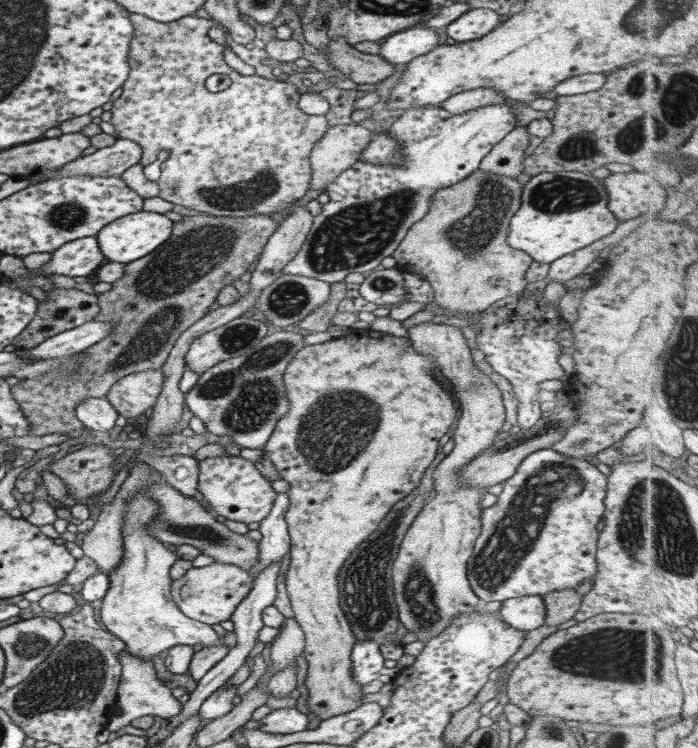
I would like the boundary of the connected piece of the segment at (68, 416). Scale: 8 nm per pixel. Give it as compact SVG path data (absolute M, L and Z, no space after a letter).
M203 213L199 216L183 216L180 221L173 222L171 228L172 232L167 241L152 250L149 255L125 264L123 278L111 282L108 291L96 295L98 313L101 316L95 314L92 320L123 320L123 324L117 326L116 323L111 323L111 332L107 338L77 352L77 357L83 357L83 362L77 366L77 370L73 370L73 374L59 372L59 366L55 364L46 374L29 380L21 378L17 384L9 386L21 413L31 423L31 435L62 434L66 438L82 435L84 426L73 415L75 405L87 397L105 397L111 385L128 374L159 368L166 356L169 356L173 343L181 332L209 312L208 308L216 300L221 288L239 278L250 267L251 262L259 258L263 245L276 230L277 223L271 214L251 214L233 218Z

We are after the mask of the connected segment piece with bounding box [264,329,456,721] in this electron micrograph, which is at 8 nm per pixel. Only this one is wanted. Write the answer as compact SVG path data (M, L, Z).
M351 329L351 332L338 338L311 346L305 345L301 350L297 350L297 354L293 354L293 358L285 366L285 372L282 374L283 385L285 385L285 400L289 401L289 410L275 422L273 433L264 445L264 456L271 461L273 468L279 474L280 480L283 480L289 486L289 489L285 492L288 499L288 508L284 515L290 538L289 569L285 574L285 589L293 611L293 618L295 618L304 634L302 656L307 661L307 673L303 683L305 690L307 690L305 706L320 721L356 710L361 706L361 703L358 703L359 700L365 696L361 692L361 685L355 683L353 675L351 675L350 652L353 648L355 637L353 637L349 621L345 618L338 603L340 588L337 587L337 574L341 564L353 552L353 549L375 530L381 518L388 514L388 511L401 498L404 498L413 488L419 485L425 470L437 454L439 439L445 435L456 420L453 398L445 392L445 389L437 383L437 380L431 377L433 376L433 368L435 368L433 363L435 363L433 362L433 356L417 354L417 350L413 350L412 344L407 338L396 337L371 329Z

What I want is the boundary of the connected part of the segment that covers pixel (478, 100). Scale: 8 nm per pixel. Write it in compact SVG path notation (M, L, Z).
M477 88L455 94L447 98L439 107L451 114L463 114L479 107L493 106L497 103L503 104L505 100L495 90Z

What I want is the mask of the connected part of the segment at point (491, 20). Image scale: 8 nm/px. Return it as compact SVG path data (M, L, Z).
M474 8L461 14L453 23L443 28L443 37L452 38L456 43L477 40L500 26L499 16L491 9Z

